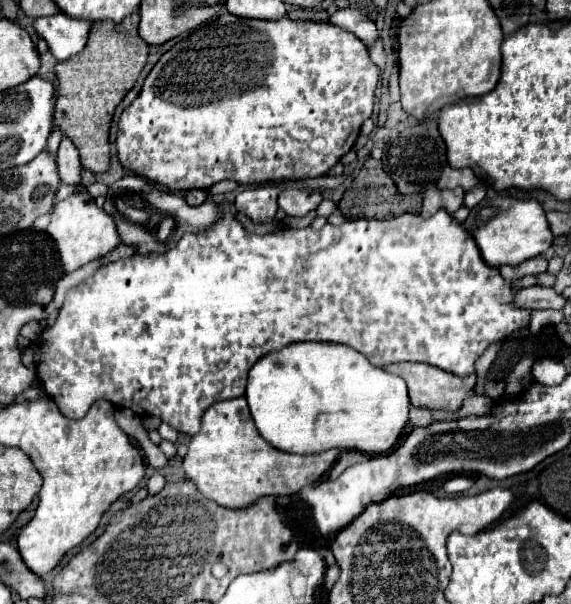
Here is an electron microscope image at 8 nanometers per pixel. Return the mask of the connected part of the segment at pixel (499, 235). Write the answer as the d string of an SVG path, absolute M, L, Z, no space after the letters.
M484 199L484 203L478 203L470 209L470 215L462 225L474 237L482 259L492 267L520 265L532 257L542 255L552 245L552 231L548 227L546 213L534 199Z

